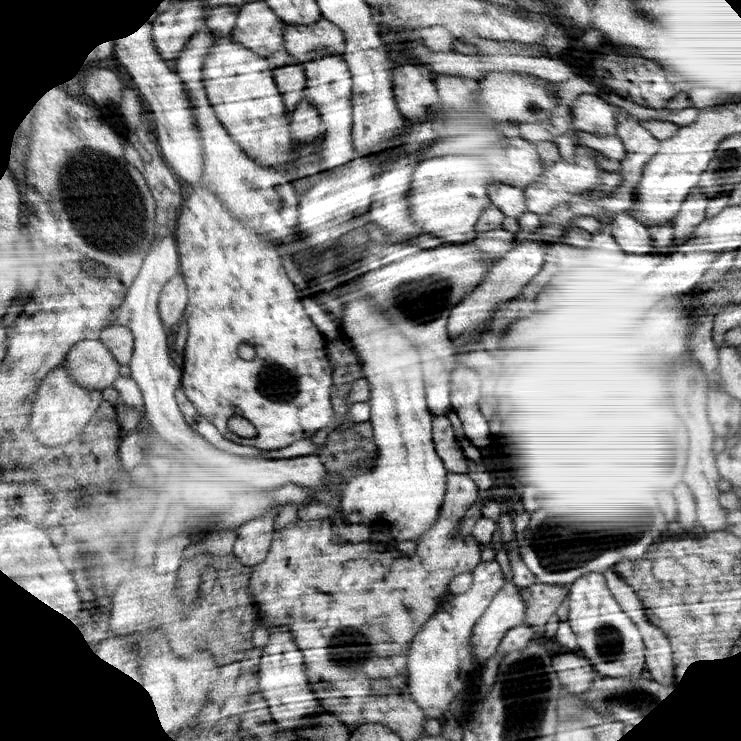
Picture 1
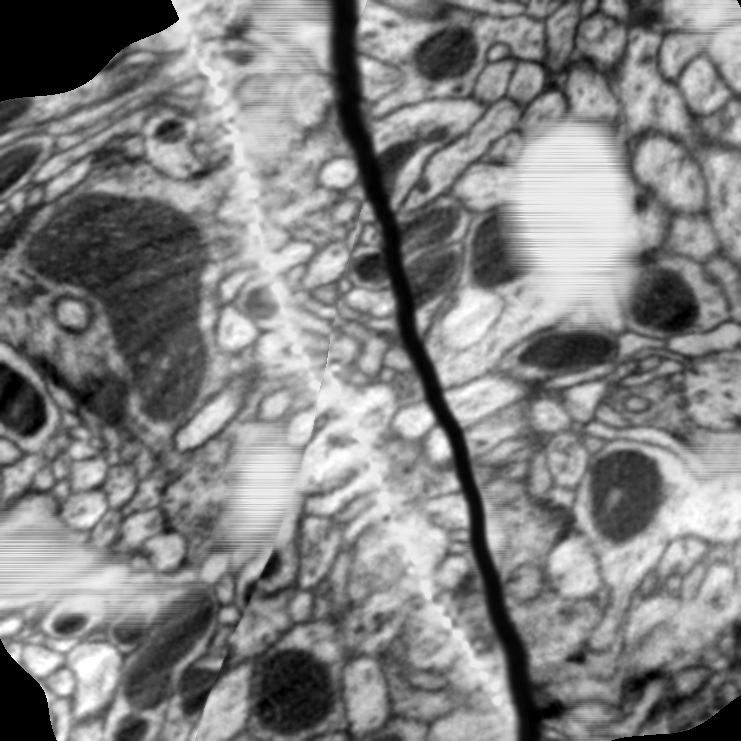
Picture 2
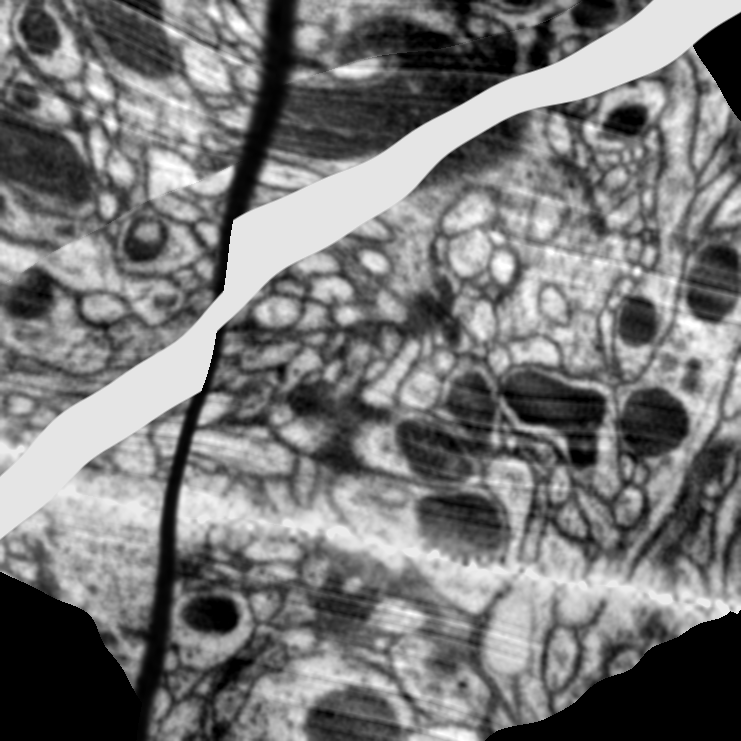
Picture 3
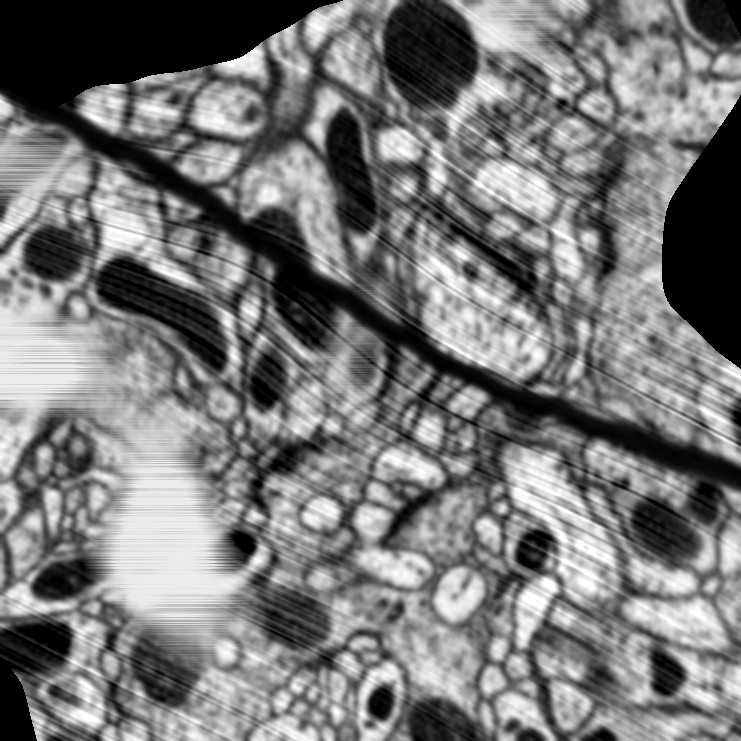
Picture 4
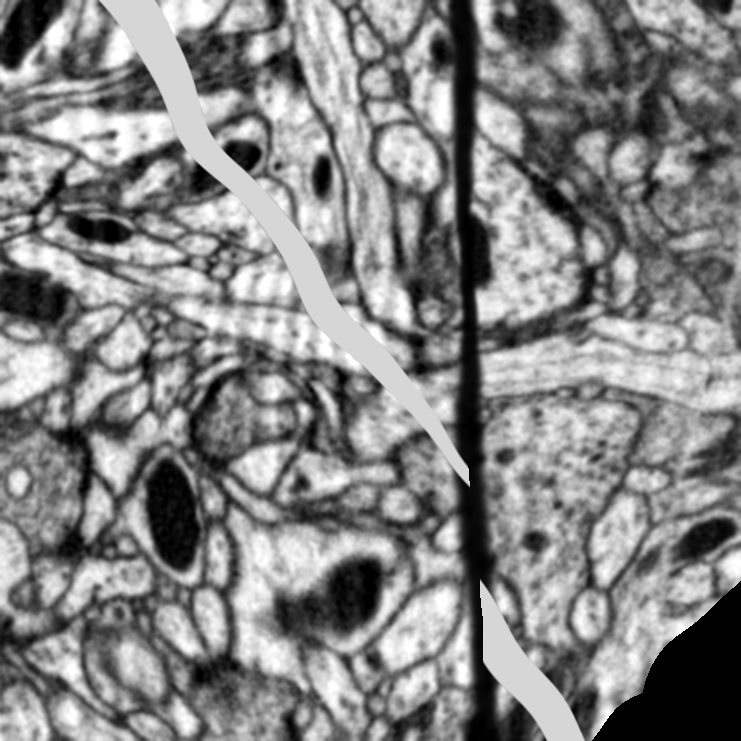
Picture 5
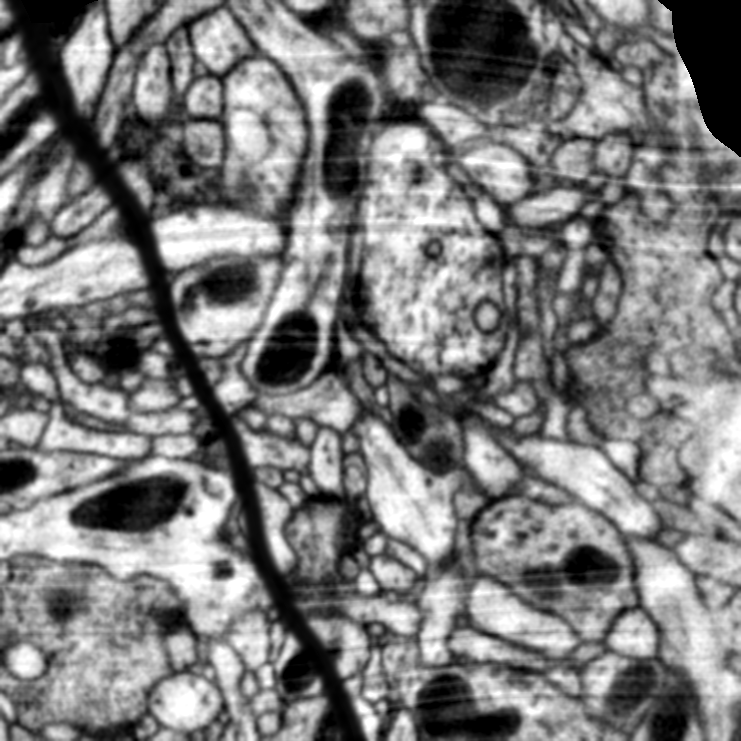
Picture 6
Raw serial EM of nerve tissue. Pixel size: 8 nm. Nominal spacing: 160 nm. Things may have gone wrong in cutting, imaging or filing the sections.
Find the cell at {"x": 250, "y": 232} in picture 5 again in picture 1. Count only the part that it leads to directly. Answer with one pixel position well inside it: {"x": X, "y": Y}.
{"x": 447, "y": 193}

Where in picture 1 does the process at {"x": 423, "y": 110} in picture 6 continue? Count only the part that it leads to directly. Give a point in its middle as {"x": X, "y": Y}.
{"x": 151, "y": 367}

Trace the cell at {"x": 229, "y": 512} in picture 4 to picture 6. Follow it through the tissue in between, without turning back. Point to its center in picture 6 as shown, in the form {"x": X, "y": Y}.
{"x": 58, "y": 435}

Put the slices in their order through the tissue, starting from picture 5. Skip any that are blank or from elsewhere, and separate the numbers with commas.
5, 1, 6, 4, 3, 2

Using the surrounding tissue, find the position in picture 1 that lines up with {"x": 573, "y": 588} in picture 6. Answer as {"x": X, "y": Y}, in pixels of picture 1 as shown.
{"x": 371, "y": 669}

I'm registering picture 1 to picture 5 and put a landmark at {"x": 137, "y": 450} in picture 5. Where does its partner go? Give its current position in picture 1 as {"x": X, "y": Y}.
{"x": 671, "y": 363}

